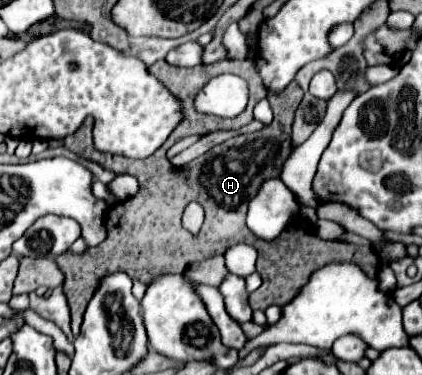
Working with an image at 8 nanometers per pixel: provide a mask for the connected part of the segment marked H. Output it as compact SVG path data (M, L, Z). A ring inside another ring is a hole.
M157 61L149 67L149 73L153 77L157 77L181 101L181 109L183 109L183 119L173 129L173 135L169 135L169 139L149 159L125 159L119 155L101 153L101 151L97 153L93 147L93 137L91 137L91 127L89 127L89 125L93 125L93 117L87 117L83 121L85 127L81 125L77 129L77 133L65 137L65 147L71 149L73 153L77 153L85 159L99 161L105 169L115 171L119 175L123 175L123 173L135 175L141 183L141 191L137 193L137 197L127 199L127 201L119 203L119 209L115 205L109 211L109 219L117 219L119 225L115 229L109 229L109 237L105 243L101 243L99 247L87 249L83 255L67 251L67 253L55 257L57 267L65 275L63 293L69 301L69 307L71 307L73 335L79 335L79 327L83 323L83 313L87 309L87 303L93 297L93 291L97 289L99 279L103 275L115 273L115 271L125 271L129 277L139 279L143 283L149 283L153 279L153 275L183 273L189 263L201 261L201 259L211 257L215 253L225 253L225 249L235 245L235 243L247 243L259 251L257 271L263 277L263 285L249 294L248 301L253 310L265 311L269 305L285 305L297 295L297 291L293 291L293 259L305 259L305 283L317 267L323 267L323 265L333 263L333 261L349 261L349 259L355 259L355 263L361 265L369 277L377 275L381 261L379 261L379 255L375 253L375 249L371 249L371 245L353 245L353 243L345 243L345 241L325 241L325 239L313 235L309 231L309 225L303 219L301 219L301 225L299 225L299 219L293 221L289 225L289 229L285 229L273 241L263 241L263 239L255 237L245 225L249 201L257 195L257 191L265 179L281 175L283 163L287 161L287 157L293 151L291 125L293 125L295 109L299 107L299 103L303 99L303 89L295 81L287 85L283 95L267 97L269 103L275 107L275 119L271 125L263 127L257 133L245 133L245 135L237 135L233 139L227 139L225 143L221 143L219 147L213 147L203 157L191 161L187 165L187 173L185 173L185 169L169 167L169 161L165 157L167 149L175 141L183 139L187 135L209 135L213 131L237 129L237 127L247 125L251 121L255 103L259 103L265 97L265 87L263 87L261 77L259 77L253 63L233 63L233 75L239 75L249 83L249 93L251 93L249 105L235 119L217 119L215 115L201 115L193 109L193 95L211 77L217 77L223 73L223 71L217 71L217 65L197 65L197 67L181 69L181 67L169 67L169 63L165 63L165 61ZM191 201L201 203L201 207L205 209L203 231L197 237L187 233L181 225L183 209ZM169 207L179 209L179 211L169 211ZM299 227L301 227L301 241L299 241ZM119 243L125 243L125 247L137 245L139 253L133 259L115 257L113 251L117 249ZM299 243L301 243L301 249L299 249Z

